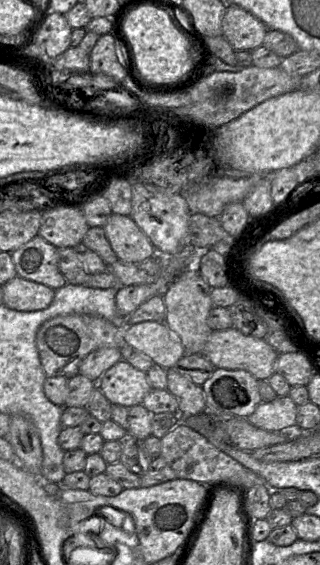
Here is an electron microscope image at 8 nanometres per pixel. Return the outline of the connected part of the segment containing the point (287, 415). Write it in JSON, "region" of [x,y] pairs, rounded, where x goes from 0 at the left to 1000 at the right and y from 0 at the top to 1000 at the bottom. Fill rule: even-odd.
{"region":[[[866,701],[847,712],[816,712],[772,743],[803,758],[875,763],[925,752],[928,717],[903,701]]]}

